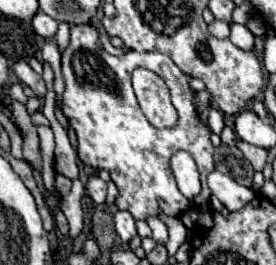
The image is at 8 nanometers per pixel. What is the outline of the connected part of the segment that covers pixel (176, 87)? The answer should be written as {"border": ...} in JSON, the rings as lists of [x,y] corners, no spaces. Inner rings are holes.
{"border":[[[75,25],[71,29],[71,43],[61,53],[63,65],[63,113],[69,125],[77,133],[77,153],[85,165],[93,169],[109,171],[113,183],[119,189],[117,207],[129,211],[135,219],[145,219],[147,215],[157,217],[159,213],[177,217],[189,209],[189,201],[177,189],[175,177],[169,167],[169,159],[179,149],[191,153],[201,175],[201,193],[195,203],[207,203],[211,191],[205,177],[213,171],[213,143],[209,139],[211,131],[207,123],[201,123],[199,113],[193,103],[193,89],[189,87],[187,75],[173,65],[173,61],[161,53],[137,53],[129,51],[121,57],[109,55],[97,39],[97,31],[91,25]],[[137,67],[145,67],[157,73],[169,87],[171,103],[177,109],[177,123],[173,127],[157,129],[143,115],[137,97],[131,87],[131,73]]]}

